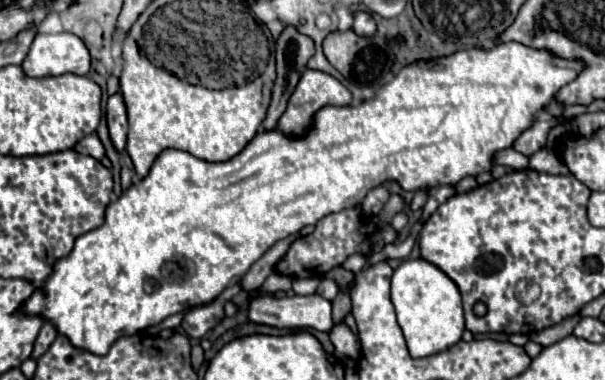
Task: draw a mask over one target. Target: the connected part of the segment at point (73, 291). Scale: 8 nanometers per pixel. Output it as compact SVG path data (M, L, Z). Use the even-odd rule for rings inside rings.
M504 42L498 46L492 46L488 50L462 50L456 52L452 56L440 58L438 62L420 62L420 64L410 64L406 68L400 70L398 76L394 76L392 82L388 82L386 86L380 86L376 92L376 98L362 102L360 106L346 106L346 108L336 108L336 106L326 106L322 108L316 116L314 116L314 128L298 140L288 140L282 132L272 130L260 130L254 140L234 158L226 160L226 162L206 162L200 160L188 152L182 150L164 150L156 162L152 164L150 172L146 178L140 180L140 184L132 184L116 202L106 206L106 220L100 228L82 234L76 238L74 248L70 250L68 256L60 258L54 262L52 266L52 274L50 278L44 280L44 284L40 288L34 290L34 294L20 306L20 312L26 316L40 316L42 320L54 324L54 328L58 330L58 334L66 336L68 342L78 348L78 350L86 350L92 354L106 354L110 350L110 346L122 338L122 336L132 336L148 326L160 324L164 318L184 312L190 306L198 306L198 304L206 304L212 298L216 298L224 288L234 286L246 272L248 268L278 240L300 232L300 228L304 228L306 224L316 224L320 218L324 218L326 214L332 212L340 212L344 208L356 206L364 200L366 192L376 188L382 182L390 182L390 180L398 180L400 186L404 190L420 190L420 188L436 188L440 184L458 184L464 176L478 176L480 172L486 172L492 168L492 154L502 150L502 148L510 148L512 142L520 136L520 132L524 132L526 128L532 126L532 118L538 110L542 110L552 96L558 92L558 88L562 88L564 84L572 82L578 72L582 70L582 62L566 62L560 60L556 56L552 56L550 52L544 50L532 50L524 44L518 42ZM174 256L184 256L190 258L194 262L194 274L190 276L190 282L162 282L162 266L172 260Z

